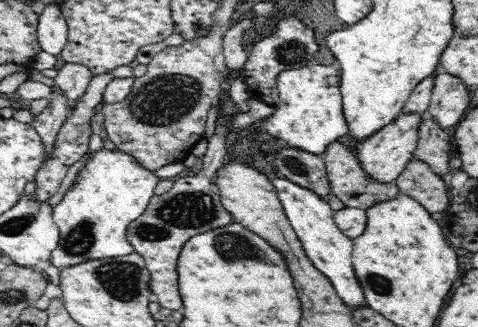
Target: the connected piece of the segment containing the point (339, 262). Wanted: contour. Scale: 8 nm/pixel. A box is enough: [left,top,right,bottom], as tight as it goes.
[272,175,366,310]

